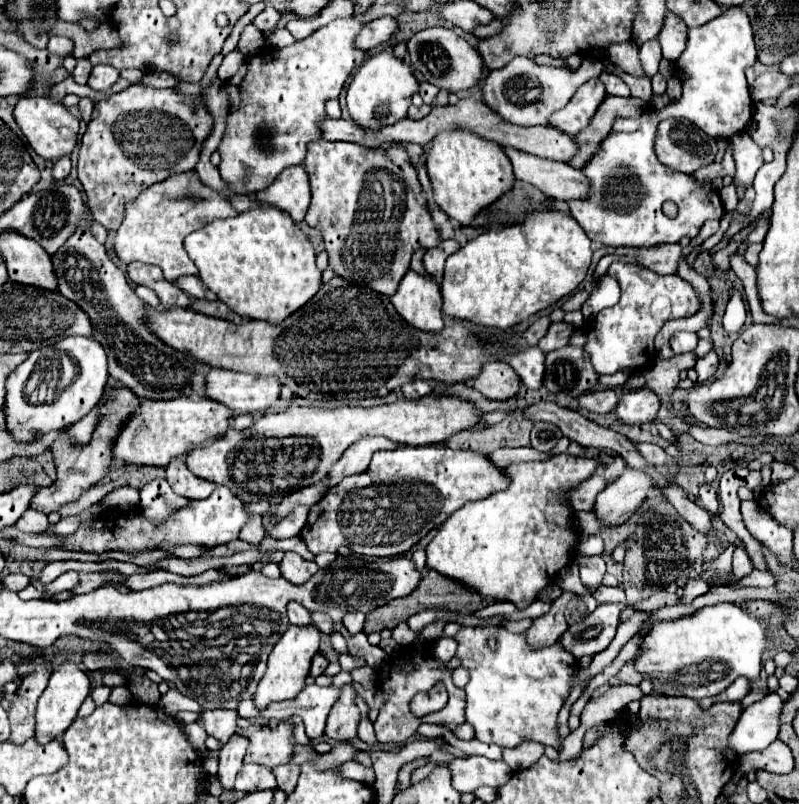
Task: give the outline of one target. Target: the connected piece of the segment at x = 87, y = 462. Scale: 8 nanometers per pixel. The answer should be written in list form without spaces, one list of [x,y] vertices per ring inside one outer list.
[[[111,381],[107,387],[111,391],[119,391],[119,395],[115,395],[115,403],[111,403],[111,407],[107,407],[107,411],[103,411],[103,419],[99,421],[99,427],[95,429],[91,443],[87,447],[71,447],[71,439],[67,439],[67,433],[65,433],[59,437],[59,441],[55,441],[51,445],[51,451],[55,457],[55,467],[57,467],[57,479],[53,485],[39,488],[35,499],[31,501],[33,509],[51,513],[57,507],[61,507],[63,503],[67,503],[69,499],[77,499],[83,491],[87,491],[87,487],[95,485],[101,477],[105,477],[109,473],[109,467],[113,463],[111,439],[115,439],[115,431],[119,431],[119,423],[123,423],[123,419],[127,415],[131,415],[131,407],[135,407],[135,403],[139,403],[139,399],[117,381]]]

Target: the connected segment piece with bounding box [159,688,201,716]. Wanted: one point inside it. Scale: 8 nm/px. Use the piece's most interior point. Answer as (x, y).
(173, 701)

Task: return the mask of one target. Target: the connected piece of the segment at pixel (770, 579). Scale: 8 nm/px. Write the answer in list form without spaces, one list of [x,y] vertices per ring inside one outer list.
[[[753,569],[753,573],[751,575],[747,575],[747,577],[743,577],[735,587],[745,587],[745,585],[753,585],[753,587],[771,587],[771,585],[775,585],[775,577],[773,577],[773,573],[771,571],[757,571],[757,569]]]

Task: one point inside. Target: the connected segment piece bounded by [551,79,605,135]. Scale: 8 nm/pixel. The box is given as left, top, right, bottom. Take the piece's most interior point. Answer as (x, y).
(574, 118)

